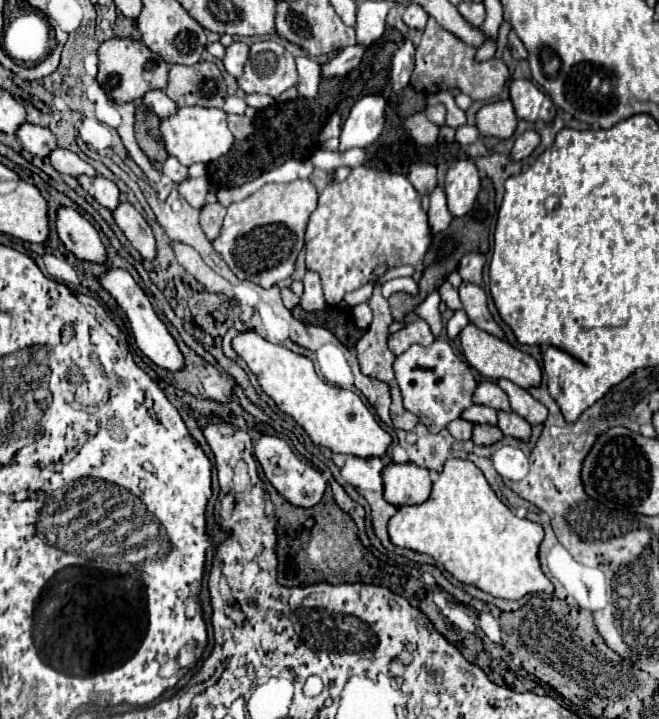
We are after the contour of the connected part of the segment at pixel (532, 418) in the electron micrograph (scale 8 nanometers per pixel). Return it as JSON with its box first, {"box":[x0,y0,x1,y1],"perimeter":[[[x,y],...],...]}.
{"box":[498,379,548,425],"perimeter":[[[498,379],[498,385],[510,397],[512,411],[518,413],[520,417],[524,417],[530,425],[536,425],[536,423],[544,423],[546,421],[548,409],[540,401],[536,401],[526,389],[518,387],[516,383],[512,383],[508,379]]]}

